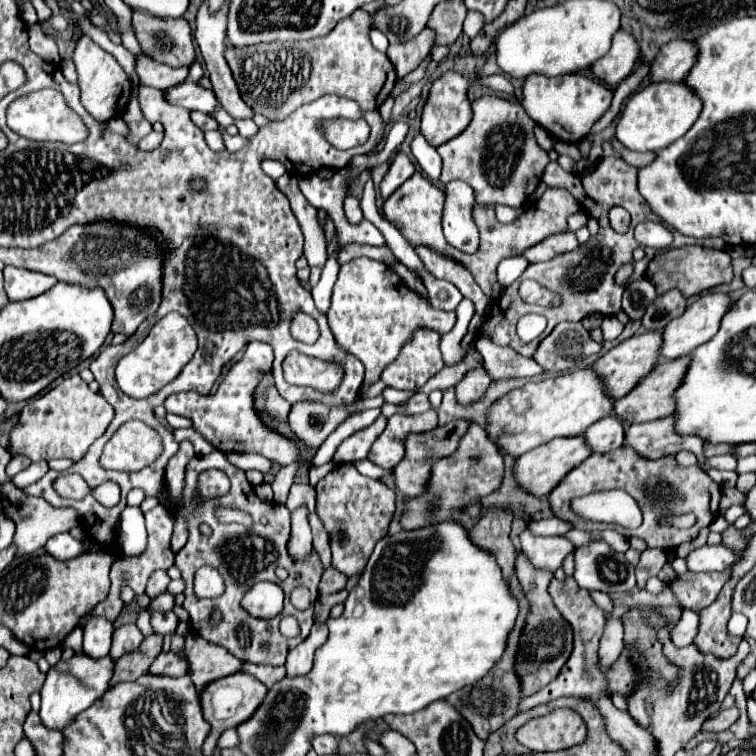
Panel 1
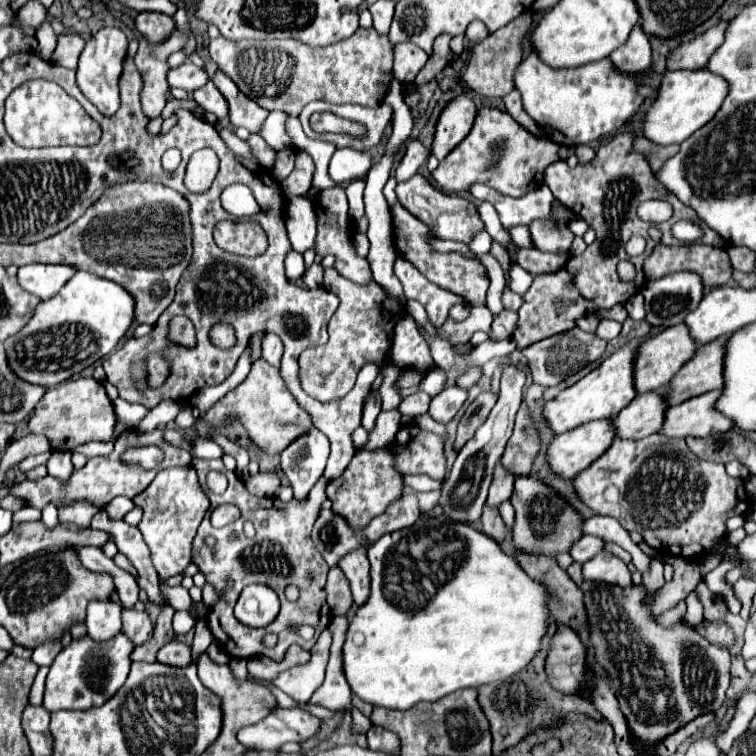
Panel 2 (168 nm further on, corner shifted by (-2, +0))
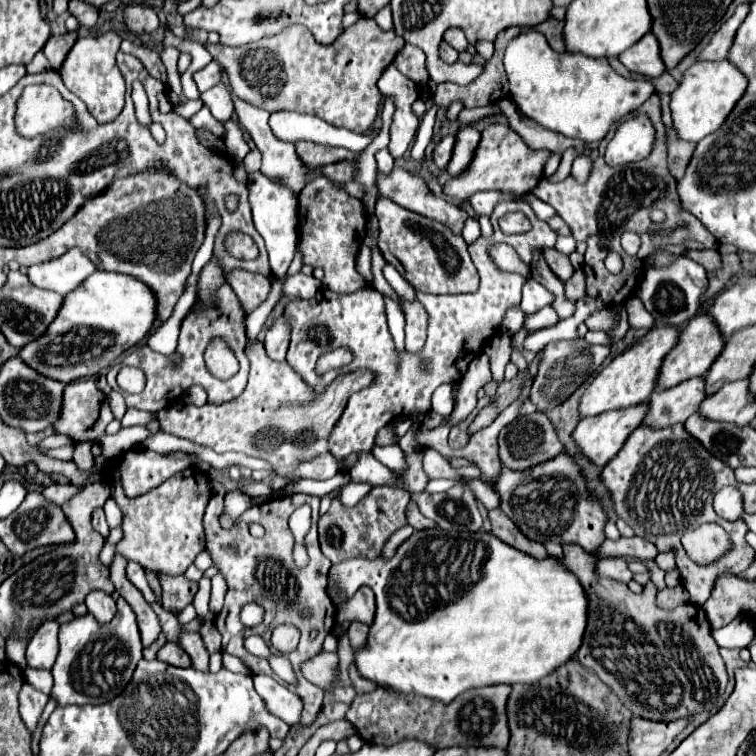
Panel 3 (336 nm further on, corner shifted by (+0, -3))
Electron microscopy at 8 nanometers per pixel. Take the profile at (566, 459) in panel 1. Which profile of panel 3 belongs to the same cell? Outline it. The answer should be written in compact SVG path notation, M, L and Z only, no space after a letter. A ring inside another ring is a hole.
M640 403L628 409L584 417L574 431L574 441L592 463L604 467L620 451L628 435L644 423L644 415L646 407Z

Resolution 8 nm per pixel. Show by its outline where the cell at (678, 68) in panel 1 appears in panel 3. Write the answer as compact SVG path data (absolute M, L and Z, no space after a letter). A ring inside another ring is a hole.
M742 3L736 7L734 15L714 33L712 41L706 45L706 49L700 53L700 61L720 61L720 59L726 59L730 47L732 47L732 41L734 41L734 35L738 31L738 27L742 25L742 21L746 19L746 15L750 13L750 5L748 3Z

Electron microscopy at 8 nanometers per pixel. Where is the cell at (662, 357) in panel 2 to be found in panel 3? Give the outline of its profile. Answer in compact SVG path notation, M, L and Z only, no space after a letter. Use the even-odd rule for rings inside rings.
M698 313L688 321L688 325L682 329L678 345L668 353L668 357L662 363L660 377L658 377L658 389L674 387L686 379L702 377L708 373L712 363L718 359L720 351L724 349L724 337L720 335L720 329L716 327L716 321L708 313Z

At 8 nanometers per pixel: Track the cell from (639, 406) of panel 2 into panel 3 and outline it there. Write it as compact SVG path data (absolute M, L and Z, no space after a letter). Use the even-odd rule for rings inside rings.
M692 377L664 391L654 391L648 401L648 417L644 419L644 425L660 429L684 423L690 415L698 413L700 403L706 397L702 377Z

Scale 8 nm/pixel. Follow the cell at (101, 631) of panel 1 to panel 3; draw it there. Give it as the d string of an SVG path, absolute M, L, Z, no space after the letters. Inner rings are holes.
M92 591L86 597L86 605L88 605L88 611L100 623L108 623L116 615L116 601L112 595L106 595L104 591Z

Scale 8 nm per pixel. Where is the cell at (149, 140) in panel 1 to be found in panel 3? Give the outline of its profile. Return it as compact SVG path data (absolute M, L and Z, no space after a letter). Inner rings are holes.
M200 98L197 100L187 100L182 102L182 104L173 107L173 112L184 117L185 119L190 119L190 117L198 112L202 107L203 102Z

